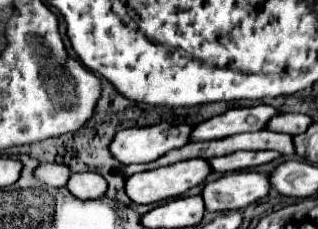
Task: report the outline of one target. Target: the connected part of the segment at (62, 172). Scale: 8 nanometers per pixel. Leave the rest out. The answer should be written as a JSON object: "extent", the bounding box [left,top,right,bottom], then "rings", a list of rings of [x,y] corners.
{"extent":[34,163,70,187],"rings":[[[40,163],[34,169],[34,175],[50,187],[64,187],[68,177],[70,177],[70,169],[66,165],[56,165],[56,163]]]}

